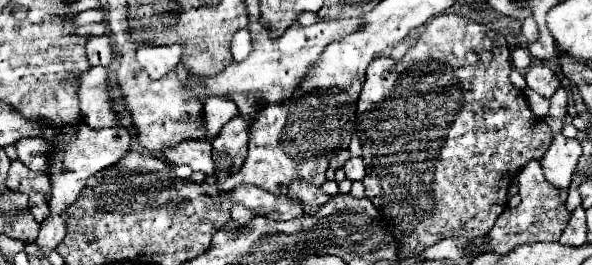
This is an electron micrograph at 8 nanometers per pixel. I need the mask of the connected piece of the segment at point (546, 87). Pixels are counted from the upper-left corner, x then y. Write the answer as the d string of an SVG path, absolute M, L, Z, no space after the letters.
M540 62L540 64L532 64L528 68L528 72L526 72L526 84L534 92L550 98L556 92L556 88L560 86L560 80L558 80L556 72L548 64Z

